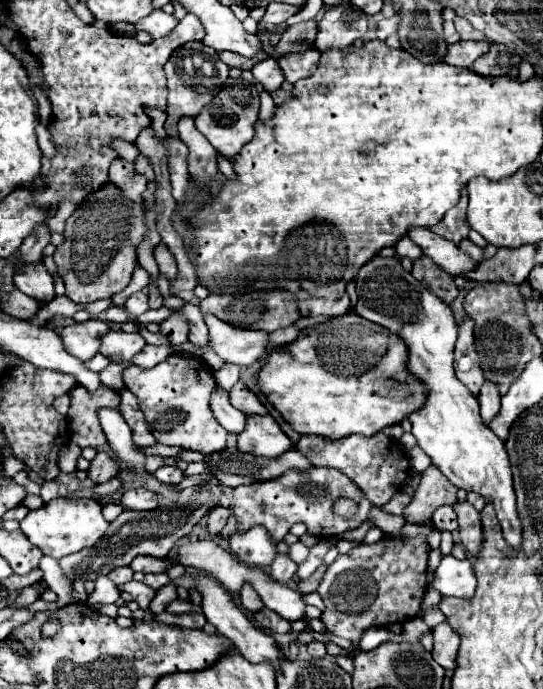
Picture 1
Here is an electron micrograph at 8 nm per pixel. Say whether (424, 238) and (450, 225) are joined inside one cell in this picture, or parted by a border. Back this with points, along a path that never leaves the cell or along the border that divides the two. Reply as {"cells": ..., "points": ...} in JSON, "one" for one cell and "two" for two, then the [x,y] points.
{"cells":"two","points":[[431,228],[433,232],[440,234],[442,237],[448,238],[450,241],[452,241],[452,243],[455,243],[458,246]]}

